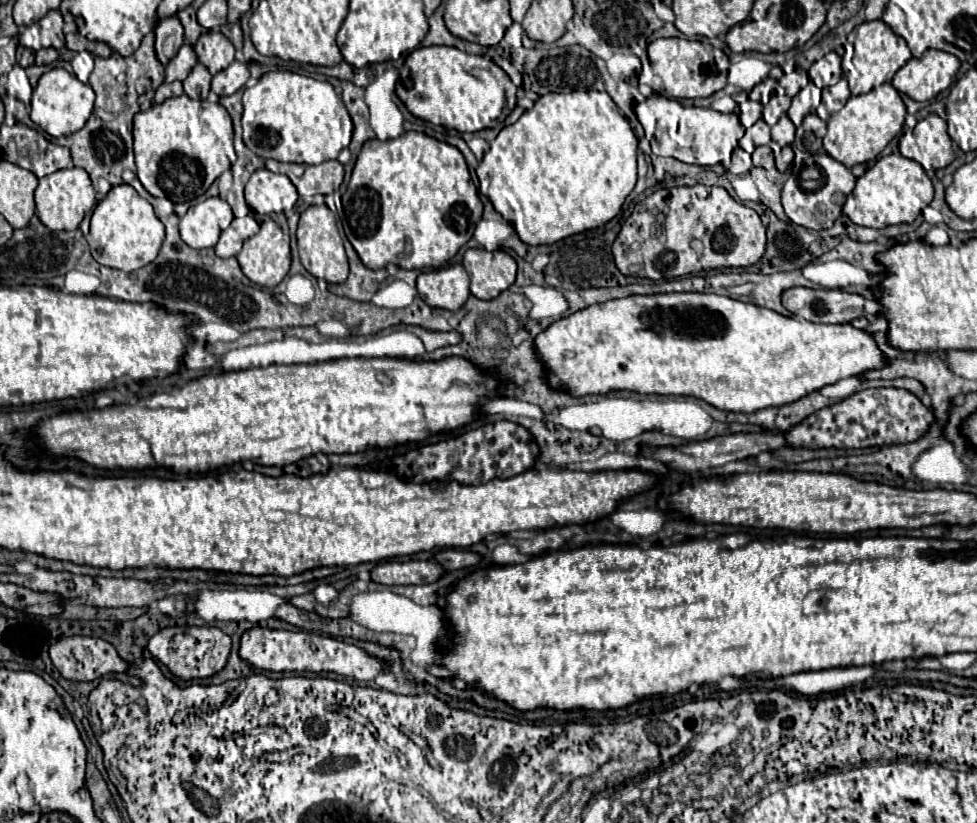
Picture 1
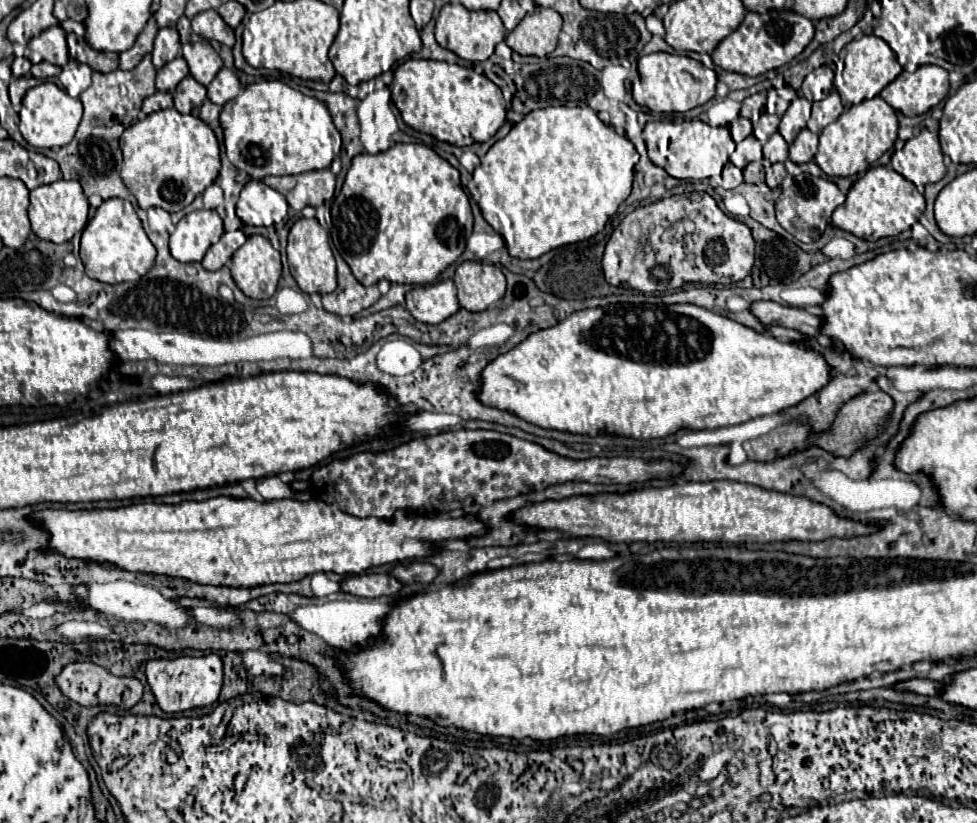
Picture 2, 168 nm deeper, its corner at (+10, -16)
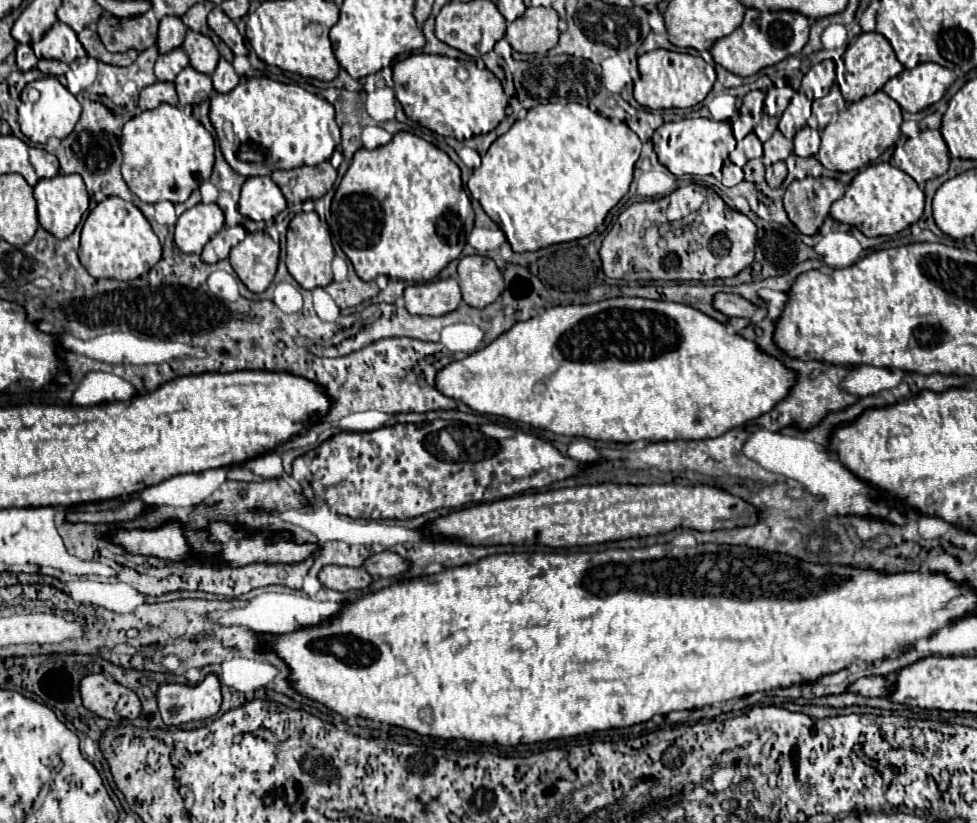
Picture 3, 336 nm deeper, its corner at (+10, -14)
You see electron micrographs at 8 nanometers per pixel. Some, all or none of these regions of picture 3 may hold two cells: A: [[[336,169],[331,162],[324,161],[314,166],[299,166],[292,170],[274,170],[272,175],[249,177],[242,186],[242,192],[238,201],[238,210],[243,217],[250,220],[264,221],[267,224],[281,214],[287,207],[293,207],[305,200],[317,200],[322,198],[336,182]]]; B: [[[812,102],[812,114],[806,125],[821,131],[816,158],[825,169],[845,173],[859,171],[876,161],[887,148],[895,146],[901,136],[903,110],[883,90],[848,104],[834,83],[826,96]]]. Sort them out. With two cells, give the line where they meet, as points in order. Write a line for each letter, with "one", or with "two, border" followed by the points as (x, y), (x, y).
A: two, border (270, 176), (280, 191), (288, 206)
B: two, border (848, 104), (833, 116), (834, 118), (822, 131)

